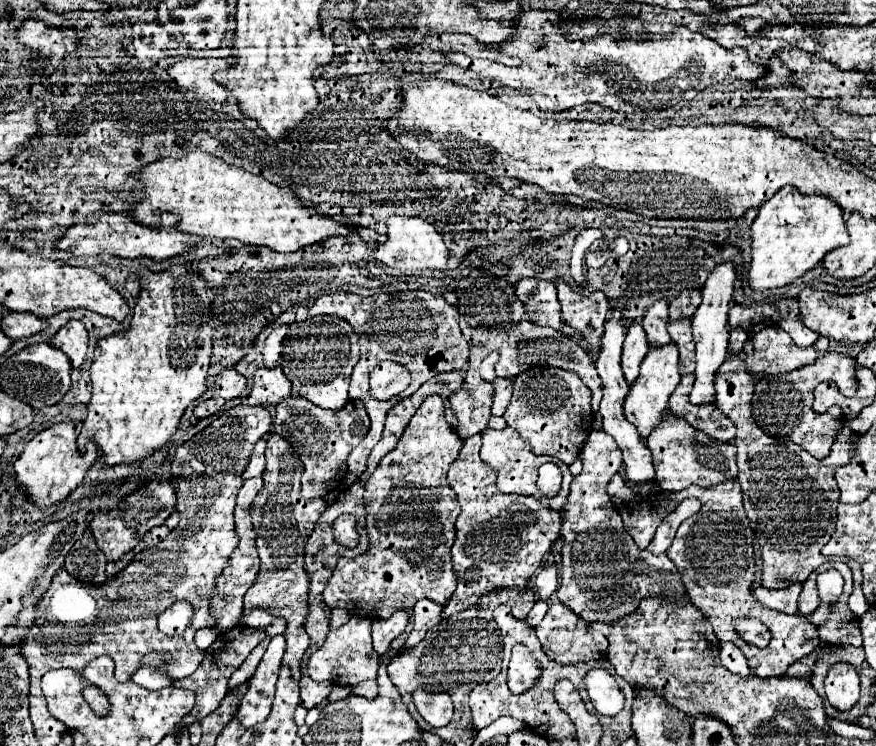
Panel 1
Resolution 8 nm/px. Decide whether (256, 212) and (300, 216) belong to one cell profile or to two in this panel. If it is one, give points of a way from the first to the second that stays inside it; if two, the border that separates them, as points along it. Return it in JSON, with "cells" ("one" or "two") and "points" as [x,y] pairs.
{"cells":"one","points":[[278,212]]}

